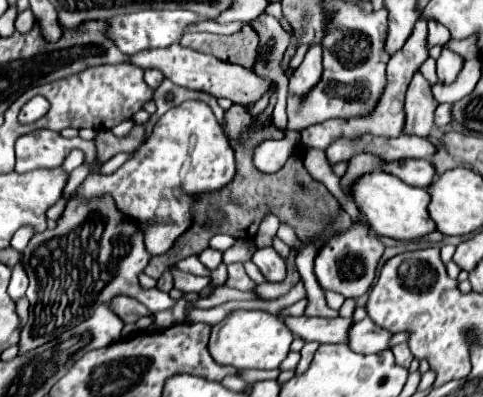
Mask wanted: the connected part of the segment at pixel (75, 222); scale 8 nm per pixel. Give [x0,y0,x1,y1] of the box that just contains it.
[20,195,178,353]

